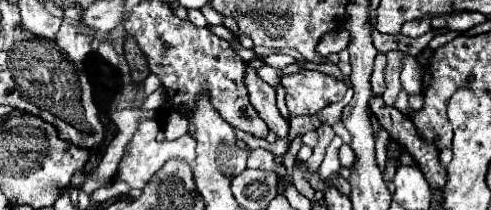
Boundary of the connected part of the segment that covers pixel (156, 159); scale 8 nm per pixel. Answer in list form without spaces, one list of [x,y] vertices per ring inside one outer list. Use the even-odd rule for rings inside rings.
[[[151,118],[139,120],[137,132],[133,134],[131,142],[125,146],[123,158],[121,158],[115,174],[111,178],[103,180],[103,186],[111,186],[115,182],[127,182],[131,188],[143,188],[151,180],[151,176],[171,158],[179,158],[179,160],[185,160],[187,164],[193,164],[193,160],[195,160],[195,138],[193,136],[185,134],[183,138],[173,140],[173,142],[167,142],[167,140],[157,142],[155,136],[157,136],[157,122]]]

